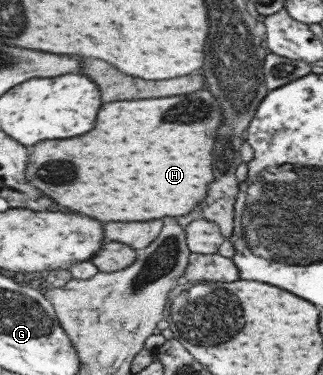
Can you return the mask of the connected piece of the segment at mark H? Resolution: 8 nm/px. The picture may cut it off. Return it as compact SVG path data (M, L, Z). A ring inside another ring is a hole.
M205 87L190 95L104 103L96 113L92 131L76 139L54 139L29 146L23 174L32 187L43 191L54 203L98 221L178 218L205 198L206 185L213 178L210 155L218 121L219 105Z

